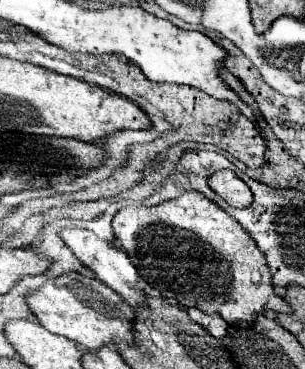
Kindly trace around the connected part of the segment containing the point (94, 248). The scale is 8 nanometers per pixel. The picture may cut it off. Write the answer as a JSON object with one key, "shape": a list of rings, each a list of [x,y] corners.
{"shape":[[[68,227],[68,229],[60,231],[60,237],[74,251],[74,255],[96,275],[98,281],[106,283],[110,289],[114,289],[116,293],[120,293],[128,303],[132,303],[132,307],[144,305],[144,295],[146,295],[146,291],[144,291],[144,279],[138,275],[138,269],[134,267],[134,263],[128,259],[128,255],[120,247],[108,245],[102,239],[98,239],[92,231],[78,229],[78,227]]]}

